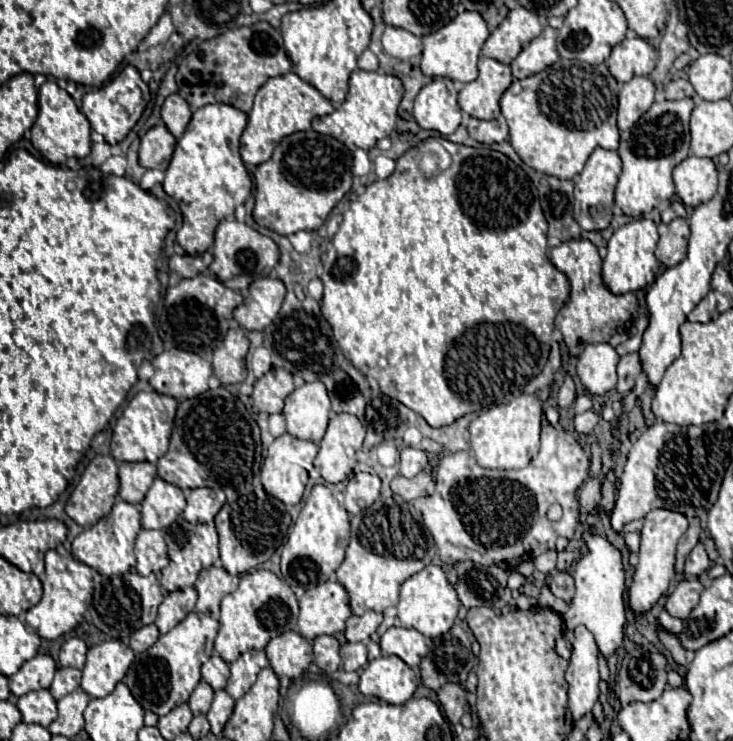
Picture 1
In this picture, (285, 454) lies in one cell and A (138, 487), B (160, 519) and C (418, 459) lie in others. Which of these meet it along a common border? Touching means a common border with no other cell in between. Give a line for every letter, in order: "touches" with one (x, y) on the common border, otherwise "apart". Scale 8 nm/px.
A: apart
B: apart
C: apart

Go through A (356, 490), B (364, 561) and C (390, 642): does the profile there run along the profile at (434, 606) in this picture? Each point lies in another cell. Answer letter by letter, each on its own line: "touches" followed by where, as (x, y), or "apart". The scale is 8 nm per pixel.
A: apart
B: touches (414, 574)
C: touches (417, 630)

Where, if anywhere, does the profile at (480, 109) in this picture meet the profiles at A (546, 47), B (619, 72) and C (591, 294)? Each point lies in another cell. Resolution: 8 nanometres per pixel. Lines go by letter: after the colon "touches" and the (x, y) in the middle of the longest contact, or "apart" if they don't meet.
A: touches (511, 71)
B: apart
C: apart

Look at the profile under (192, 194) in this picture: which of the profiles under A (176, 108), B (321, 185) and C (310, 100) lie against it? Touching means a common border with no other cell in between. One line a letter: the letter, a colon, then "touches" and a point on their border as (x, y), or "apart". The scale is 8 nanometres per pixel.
A: touches (186, 126)
B: touches (253, 184)
C: touches (239, 140)

